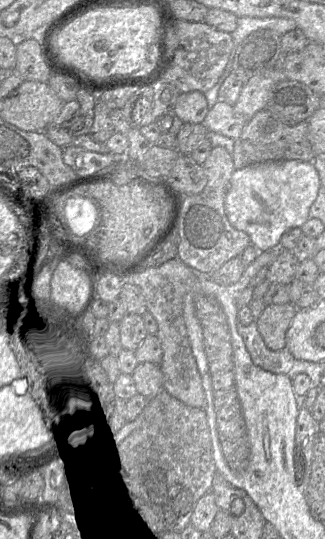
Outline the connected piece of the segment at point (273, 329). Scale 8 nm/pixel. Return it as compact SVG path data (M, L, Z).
M292 305L264 307L256 320L256 327L264 344L271 351L285 347L285 335L298 309Z

